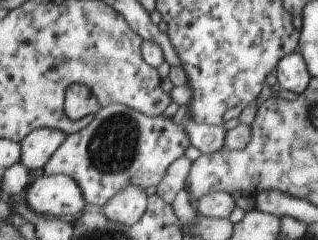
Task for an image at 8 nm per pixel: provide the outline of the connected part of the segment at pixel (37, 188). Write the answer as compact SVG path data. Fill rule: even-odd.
M43 176L28 185L27 190L26 204L36 214L73 220L84 213L84 193L69 176Z

